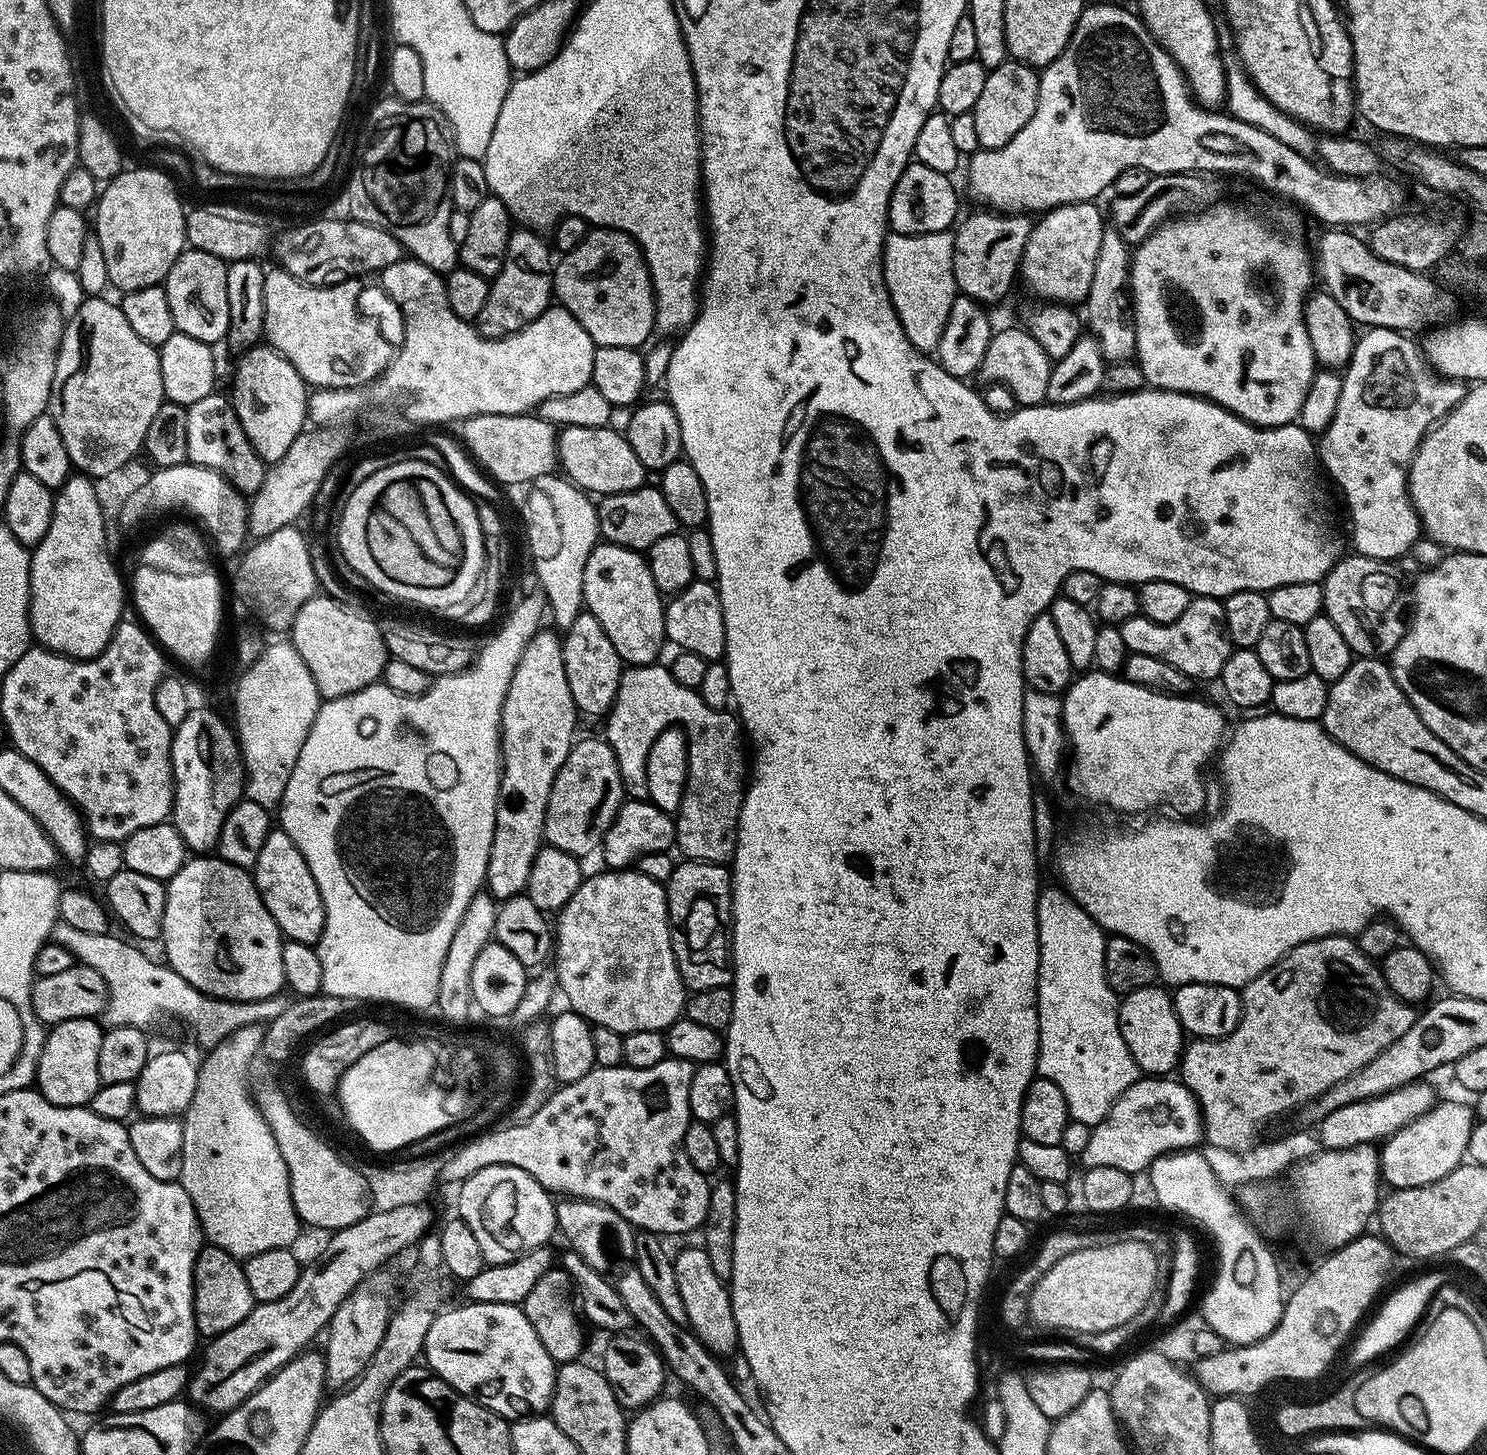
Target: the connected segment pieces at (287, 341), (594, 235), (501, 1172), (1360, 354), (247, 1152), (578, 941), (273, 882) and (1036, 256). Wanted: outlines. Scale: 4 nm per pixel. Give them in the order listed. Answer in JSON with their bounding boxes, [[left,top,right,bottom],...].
[[263,266,394,389],[552,227,656,349],[458,1166,557,1265],[1318,328,1466,562],[179,1025,302,1258],[554,870,686,1034],[254,830,324,946],[1019,202,1106,306]]

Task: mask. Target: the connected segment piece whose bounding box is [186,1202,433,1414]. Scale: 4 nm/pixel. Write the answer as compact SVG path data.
M427 1203L397 1206L394 1210L369 1211L368 1215L362 1217L354 1226L335 1229L328 1240L328 1245L320 1252L320 1257L313 1264L305 1263L300 1270L300 1277L290 1290L282 1298L274 1302L256 1304L252 1313L238 1326L226 1330L221 1336L211 1337L207 1341L208 1349L200 1360L200 1369L194 1372L189 1379L186 1396L195 1407L205 1413L223 1414L237 1408L247 1396L251 1396L268 1377L272 1376L279 1368L284 1367L288 1361L300 1355L309 1347L308 1344L316 1335L327 1329L328 1323L334 1318L335 1310L340 1303L355 1290L358 1283L362 1282L372 1272L383 1269L387 1260L395 1258L399 1252L407 1248L415 1249L423 1236L429 1235L432 1228L432 1212L427 1208Z

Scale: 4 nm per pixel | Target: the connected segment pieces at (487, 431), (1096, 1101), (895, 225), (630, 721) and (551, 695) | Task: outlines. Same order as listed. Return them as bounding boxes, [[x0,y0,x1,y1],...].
[[459,414,557,486],[1036,887,1142,1126],[888,162,960,236],[603,662,746,798],[484,630,578,902]]

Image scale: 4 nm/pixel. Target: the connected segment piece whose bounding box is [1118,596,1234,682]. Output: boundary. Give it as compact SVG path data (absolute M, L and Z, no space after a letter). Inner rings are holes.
M1196 596L1190 606L1186 606L1186 614L1182 614L1182 618L1174 618L1174 622L1154 622L1149 616L1141 614L1130 618L1130 622L1122 622L1118 627L1129 653L1162 658L1162 662L1178 666L1182 674L1192 677L1196 682L1215 681L1222 666L1226 666L1226 658L1230 658L1234 651L1226 630L1223 603L1214 596Z

